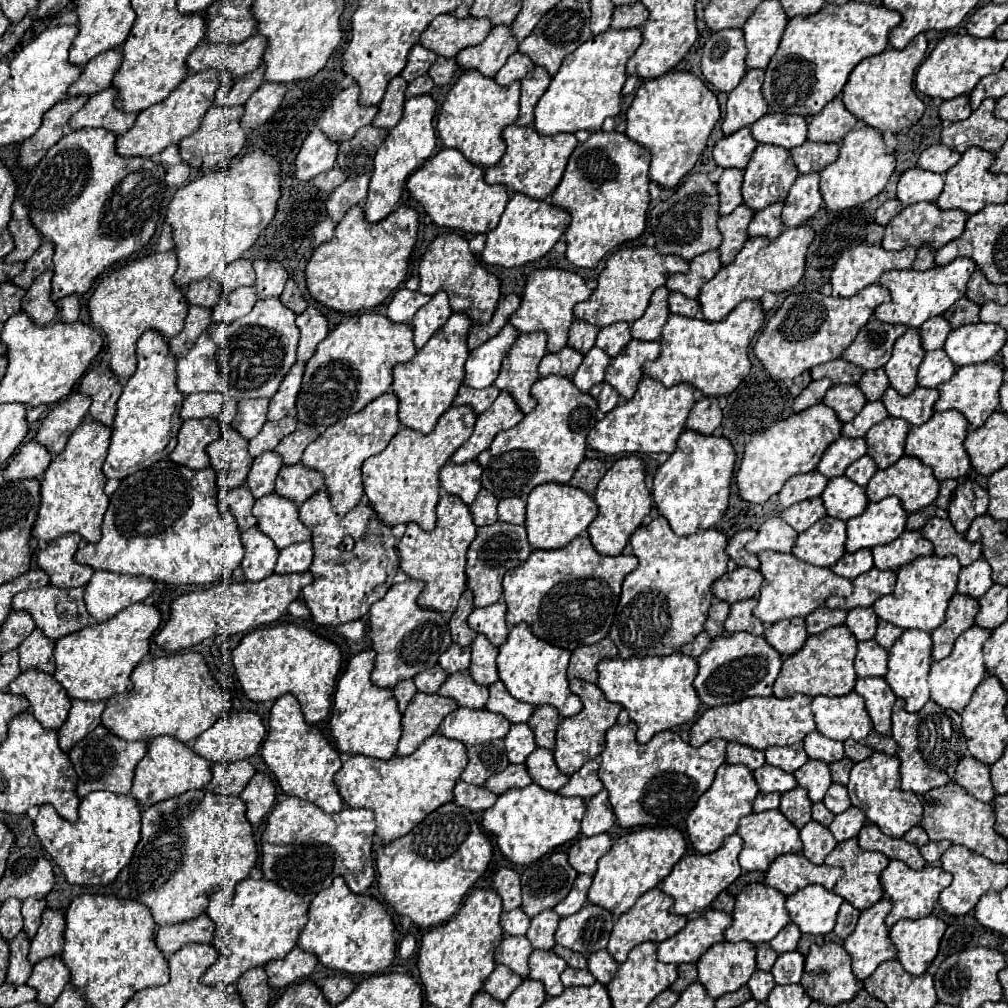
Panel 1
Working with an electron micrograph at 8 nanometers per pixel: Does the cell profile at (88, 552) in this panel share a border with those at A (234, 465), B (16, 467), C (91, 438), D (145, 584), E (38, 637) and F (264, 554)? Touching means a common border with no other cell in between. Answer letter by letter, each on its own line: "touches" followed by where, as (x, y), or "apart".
A: touches (216, 476)
B: apart
C: touches (101, 523)
D: touches (126, 574)
E: apart
F: touches (244, 548)

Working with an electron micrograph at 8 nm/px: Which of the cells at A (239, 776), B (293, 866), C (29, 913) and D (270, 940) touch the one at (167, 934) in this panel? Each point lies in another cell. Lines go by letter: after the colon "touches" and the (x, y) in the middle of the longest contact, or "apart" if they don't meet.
A: apart
B: apart
C: apart
D: touches (213, 922)

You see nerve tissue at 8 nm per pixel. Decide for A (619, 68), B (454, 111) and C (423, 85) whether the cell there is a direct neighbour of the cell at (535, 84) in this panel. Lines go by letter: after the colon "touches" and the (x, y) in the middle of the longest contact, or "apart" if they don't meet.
A: touches (539, 99)
B: touches (519, 102)
C: apart

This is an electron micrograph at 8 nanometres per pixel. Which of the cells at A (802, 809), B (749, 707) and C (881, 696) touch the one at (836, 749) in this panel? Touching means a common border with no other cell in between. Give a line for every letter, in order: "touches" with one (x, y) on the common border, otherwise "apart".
A: apart
B: touches (807, 734)
C: apart

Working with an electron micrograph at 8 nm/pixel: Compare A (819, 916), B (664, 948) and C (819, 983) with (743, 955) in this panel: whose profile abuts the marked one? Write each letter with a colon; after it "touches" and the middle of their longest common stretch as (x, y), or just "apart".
A: apart
B: touches (709, 948)
C: apart

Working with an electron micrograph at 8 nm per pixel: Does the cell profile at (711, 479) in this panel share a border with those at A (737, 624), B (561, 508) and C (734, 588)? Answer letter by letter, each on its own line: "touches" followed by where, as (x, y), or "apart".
A: apart
B: apart
C: apart

